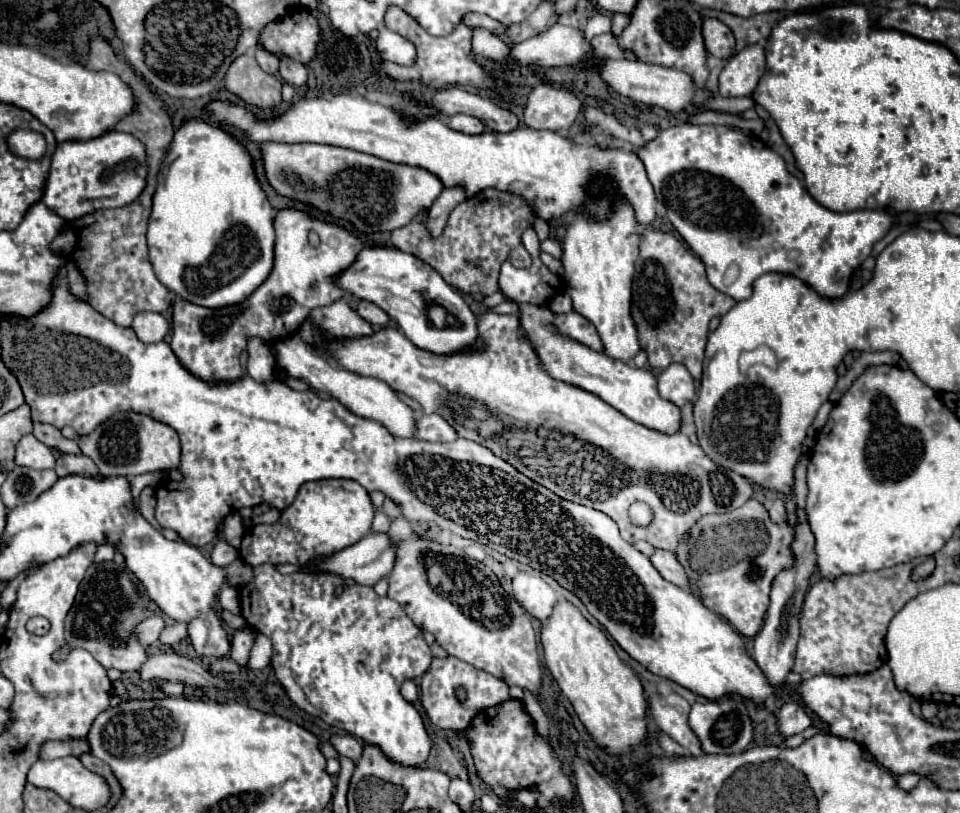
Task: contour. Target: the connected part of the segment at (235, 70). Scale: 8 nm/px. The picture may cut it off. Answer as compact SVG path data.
M252 53L234 59L224 77L224 87L230 93L242 97L250 105L266 107L266 105L278 105L282 101L280 95L282 81L276 75L262 71Z

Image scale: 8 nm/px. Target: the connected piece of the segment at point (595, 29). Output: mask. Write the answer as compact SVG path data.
M598 13L598 15L594 15L588 23L586 23L586 29L584 29L584 35L586 35L586 39L592 39L592 37L596 37L596 35L602 35L602 33L608 33L610 31L610 17L608 15L602 15L602 13Z

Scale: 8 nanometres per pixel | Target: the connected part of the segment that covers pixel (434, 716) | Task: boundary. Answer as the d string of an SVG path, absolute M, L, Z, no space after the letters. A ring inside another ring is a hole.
M434 657L430 669L422 677L422 705L424 705L430 721L442 729L464 731L478 711L482 711L486 707L494 707L506 699L510 699L510 695L508 695L508 685L502 679L498 679L486 671L480 671L456 657L446 657L446 659ZM460 685L466 687L466 693L468 693L466 701L458 701L454 697L454 691Z

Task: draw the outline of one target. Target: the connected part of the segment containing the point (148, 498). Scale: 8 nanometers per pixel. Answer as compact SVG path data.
M146 487L142 490L140 497L140 513L148 520L156 529L160 530L161 527L158 525L155 517L156 497L155 490L151 487Z

